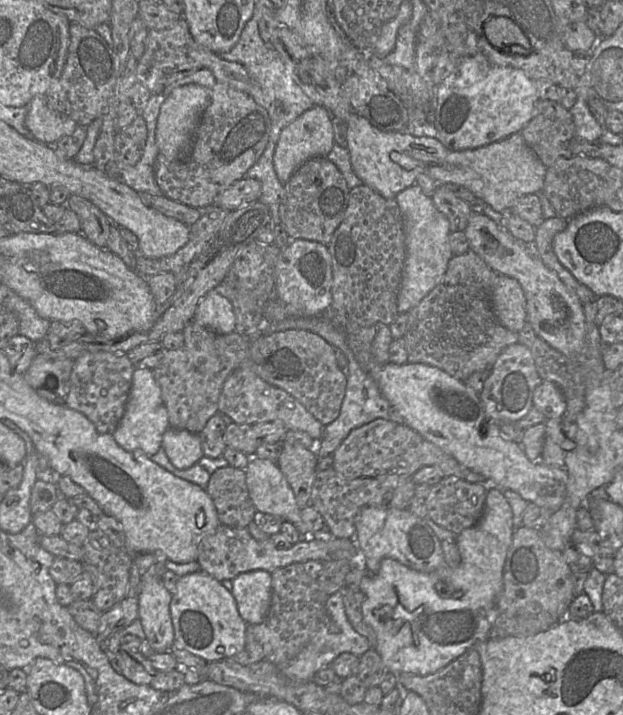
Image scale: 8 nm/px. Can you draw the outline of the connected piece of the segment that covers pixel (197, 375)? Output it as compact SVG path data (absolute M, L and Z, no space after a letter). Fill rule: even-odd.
M192 320L183 329L182 333L184 336L184 343L182 347L176 350L166 350L161 361L152 369L154 377L161 387L164 404L168 412L169 427L180 430L187 430L191 433L199 434L204 429L208 420L216 413L219 413L218 401L223 384L227 377L238 368L250 369L268 384L280 388L292 395L294 398L300 401L302 405L307 409L307 411L310 412L324 426L330 424L339 416L341 405L345 397L347 384L346 376L340 368L337 360L337 355L338 353L340 353L340 350L334 348L319 335L306 330L289 329L285 331L274 332L269 335L262 335L257 339L249 339L247 336L242 335L236 331L229 334L218 334L208 328L199 325L195 320Z

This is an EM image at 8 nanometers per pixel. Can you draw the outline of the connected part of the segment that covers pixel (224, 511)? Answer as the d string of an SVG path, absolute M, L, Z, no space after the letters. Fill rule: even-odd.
M230 465L219 468L211 474L205 490L213 500L218 519L222 525L232 528L247 528L253 522L256 509L249 497L245 470Z

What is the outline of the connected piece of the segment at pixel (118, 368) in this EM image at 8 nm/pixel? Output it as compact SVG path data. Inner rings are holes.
M99 351L77 357L69 379L70 390L65 405L85 415L101 433L112 434L124 414L134 369L125 353Z

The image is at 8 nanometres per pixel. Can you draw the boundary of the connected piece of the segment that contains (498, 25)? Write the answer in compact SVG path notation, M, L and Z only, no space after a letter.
M493 16L484 24L487 41L496 49L516 50L513 46L531 49L528 38L512 20L507 17Z

